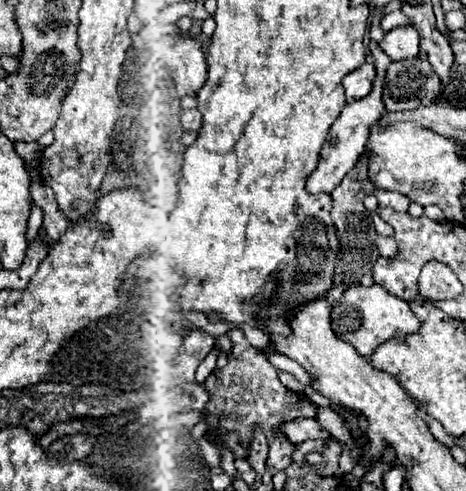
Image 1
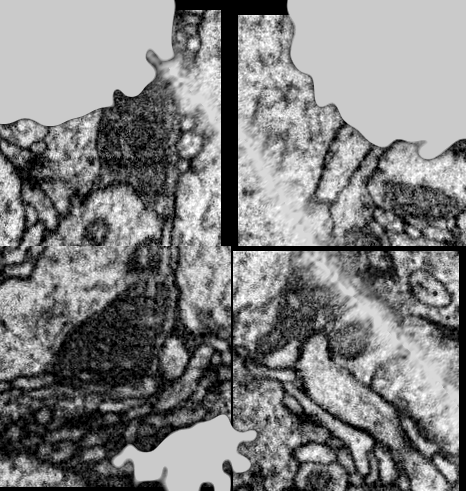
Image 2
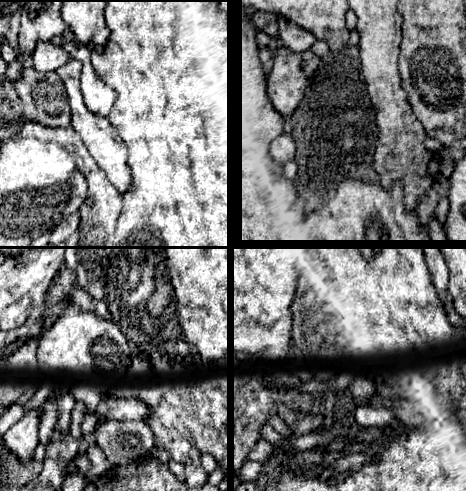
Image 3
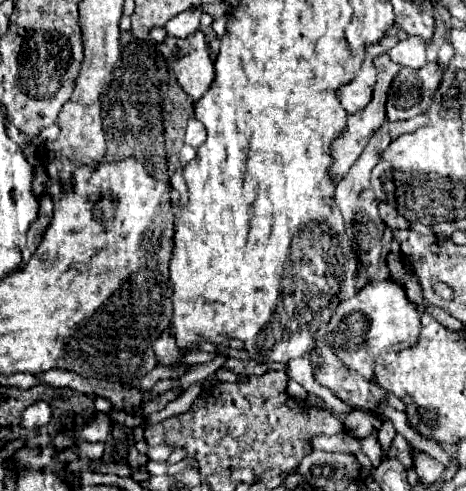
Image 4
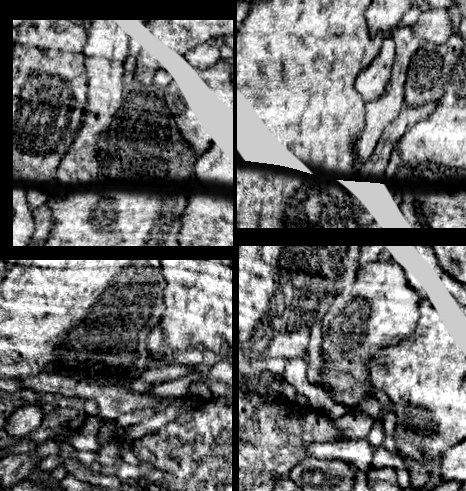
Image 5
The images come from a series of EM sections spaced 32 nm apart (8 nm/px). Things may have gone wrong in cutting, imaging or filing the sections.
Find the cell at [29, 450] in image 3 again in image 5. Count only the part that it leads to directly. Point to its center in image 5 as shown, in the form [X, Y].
[420, 477]

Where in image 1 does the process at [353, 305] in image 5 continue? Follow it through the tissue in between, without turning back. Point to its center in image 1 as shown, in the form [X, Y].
[364, 316]

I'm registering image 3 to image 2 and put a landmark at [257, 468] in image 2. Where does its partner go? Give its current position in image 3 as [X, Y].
[192, 428]

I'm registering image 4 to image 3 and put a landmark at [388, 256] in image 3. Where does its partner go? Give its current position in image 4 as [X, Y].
[85, 222]

